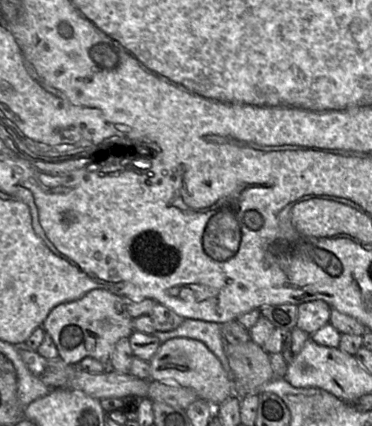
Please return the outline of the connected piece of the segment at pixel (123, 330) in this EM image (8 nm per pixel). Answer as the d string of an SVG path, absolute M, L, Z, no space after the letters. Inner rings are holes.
M104 289L91 290L79 300L56 306L42 327L53 339L58 357L70 365L76 365L86 357L109 364L115 344L134 332L133 318L125 309L125 298Z

